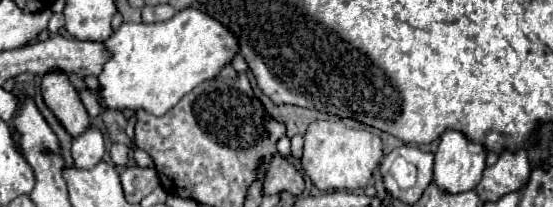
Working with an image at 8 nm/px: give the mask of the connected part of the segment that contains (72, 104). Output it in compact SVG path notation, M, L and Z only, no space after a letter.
M53 70L43 74L41 92L45 104L53 110L53 114L61 120L61 124L73 138L79 136L79 132L87 128L87 124L91 124L77 88L71 84L65 72Z

